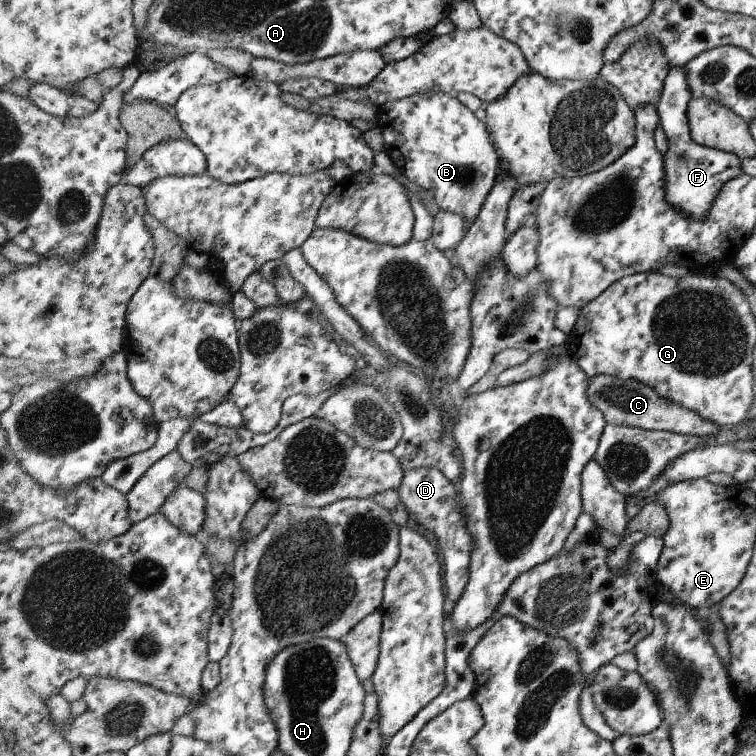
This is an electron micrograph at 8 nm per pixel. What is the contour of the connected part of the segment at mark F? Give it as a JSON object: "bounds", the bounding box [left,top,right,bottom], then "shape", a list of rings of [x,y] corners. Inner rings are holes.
{"bounds":[656,67,743,220],"shape":[[[672,67],[665,80],[665,89],[660,102],[656,104],[660,125],[666,138],[666,194],[667,201],[680,209],[685,216],[696,220],[705,219],[708,210],[713,207],[722,186],[731,179],[743,175],[741,158],[733,153],[723,152],[714,148],[698,145],[689,132],[688,107],[692,100],[688,77],[683,67]]]}

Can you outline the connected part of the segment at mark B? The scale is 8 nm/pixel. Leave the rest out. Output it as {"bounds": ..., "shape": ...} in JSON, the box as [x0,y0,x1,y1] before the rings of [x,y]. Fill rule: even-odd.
{"bounds":[376,92,500,226],"shape":[[[444,92],[415,93],[380,106],[376,127],[382,132],[383,152],[392,160],[394,168],[408,179],[433,195],[441,210],[463,215],[470,226],[485,205],[489,193],[500,174],[500,157],[485,125],[457,98]]]}

